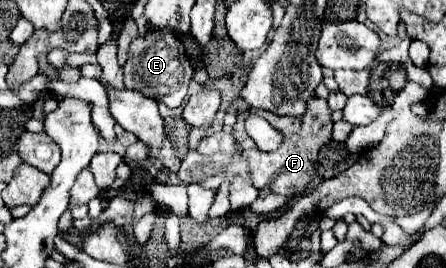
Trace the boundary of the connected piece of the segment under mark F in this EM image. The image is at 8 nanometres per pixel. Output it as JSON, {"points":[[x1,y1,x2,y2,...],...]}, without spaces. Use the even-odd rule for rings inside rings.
{"points":[[311,97,311,101,307,101,307,113,303,113,303,117,275,117,275,113,267,113,263,109,251,109,255,113,259,113,261,117,265,117,275,129,285,133,285,141,277,151,261,151,255,141,247,135,245,131,245,113,237,115,237,123,233,127,233,135,237,139,237,143,243,147,245,157,249,159,249,167,251,167,251,177,253,177,253,185,309,185,309,181,315,177,317,171,317,151,331,141,331,109,327,105,325,99,319,97],[263,173,271,173,271,177,267,179]]}

